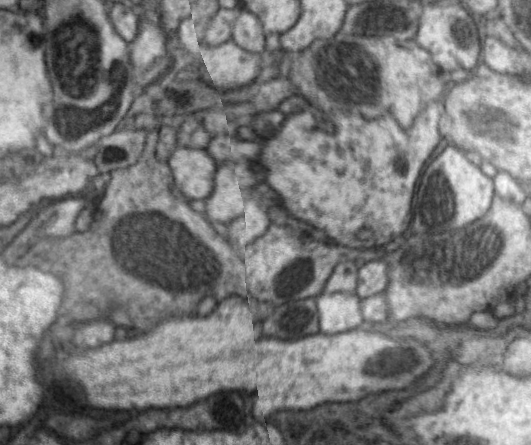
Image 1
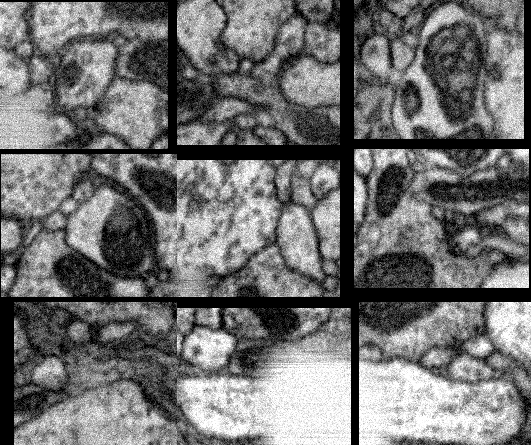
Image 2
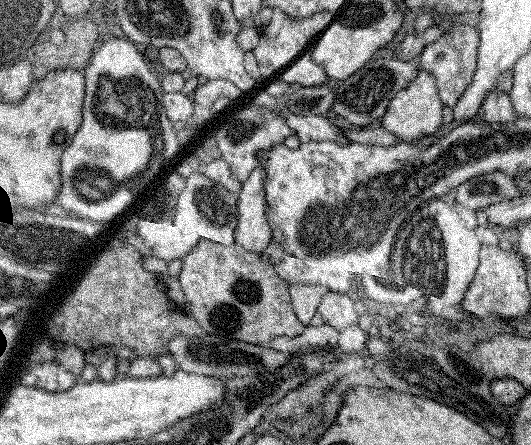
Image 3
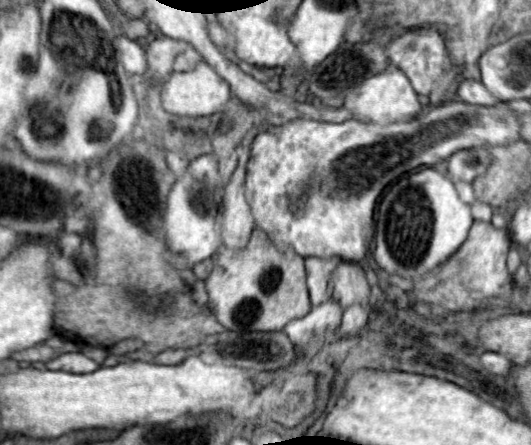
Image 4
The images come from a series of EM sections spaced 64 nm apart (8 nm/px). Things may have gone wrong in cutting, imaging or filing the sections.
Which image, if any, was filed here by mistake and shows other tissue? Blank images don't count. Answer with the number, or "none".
none

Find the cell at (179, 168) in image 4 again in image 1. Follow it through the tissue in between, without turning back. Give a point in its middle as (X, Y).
(166, 136)

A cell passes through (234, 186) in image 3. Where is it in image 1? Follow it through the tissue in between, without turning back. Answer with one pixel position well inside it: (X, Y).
(190, 134)

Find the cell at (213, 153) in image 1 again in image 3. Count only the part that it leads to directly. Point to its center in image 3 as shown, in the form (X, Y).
(251, 131)

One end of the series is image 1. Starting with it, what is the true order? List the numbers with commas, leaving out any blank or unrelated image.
1, 2, 4, 3

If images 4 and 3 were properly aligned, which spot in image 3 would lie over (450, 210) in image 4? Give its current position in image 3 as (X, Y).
(458, 238)

